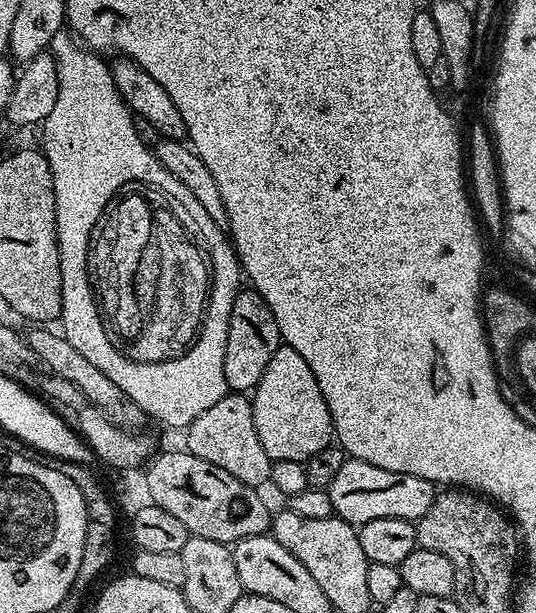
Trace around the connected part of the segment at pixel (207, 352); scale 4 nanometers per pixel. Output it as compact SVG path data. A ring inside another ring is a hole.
M63 30L52 38L48 52L54 56L56 66L59 68L60 88L56 99L56 106L48 114L46 120L40 124L42 130L41 151L46 153L46 161L52 170L52 182L54 183L54 209L56 210L56 238L58 239L58 257L60 258L60 290L62 291L62 314L60 317L61 335L72 342L72 347L83 356L92 366L99 370L136 406L140 406L143 417L159 420L170 428L185 430L204 410L216 406L220 398L228 394L226 379L224 378L224 354L228 346L228 318L232 314L232 302L236 302L236 294L244 287L244 273L238 262L238 253L234 251L234 245L227 233L212 218L208 218L208 210L196 202L196 197L180 182L180 178L172 178L168 170L164 168L156 158L153 147L142 141L138 133L139 125L136 117L127 106L126 100L120 94L120 90L114 81L114 75L110 73L110 64L99 53L83 46L76 39L73 32ZM126 180L154 180L154 184L162 184L166 192L174 192L178 200L185 204L185 209L193 213L197 224L202 224L202 232L206 232L206 240L210 240L210 248L214 248L214 304L211 304L210 317L206 321L206 331L200 334L200 342L193 347L188 354L180 354L180 358L172 364L142 364L136 366L130 364L130 360L122 360L119 348L110 348L106 336L102 336L102 328L107 321L100 312L94 312L94 300L90 300L90 284L86 284L86 236L90 236L90 224L94 224L94 216L98 216L98 208L108 203L106 196L123 184Z

